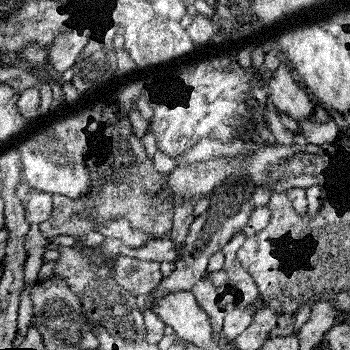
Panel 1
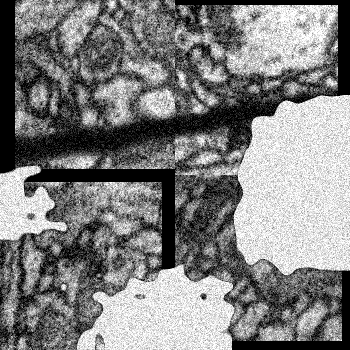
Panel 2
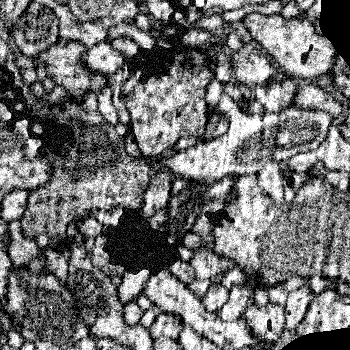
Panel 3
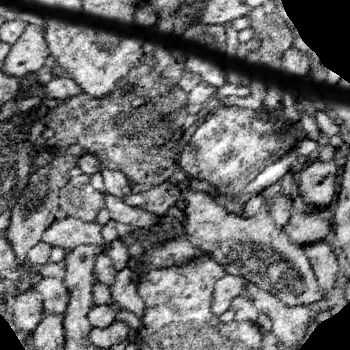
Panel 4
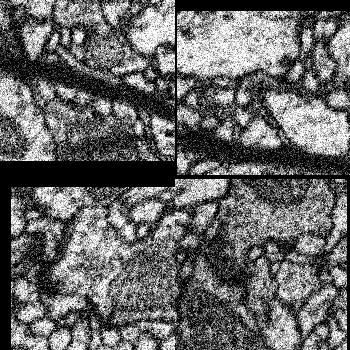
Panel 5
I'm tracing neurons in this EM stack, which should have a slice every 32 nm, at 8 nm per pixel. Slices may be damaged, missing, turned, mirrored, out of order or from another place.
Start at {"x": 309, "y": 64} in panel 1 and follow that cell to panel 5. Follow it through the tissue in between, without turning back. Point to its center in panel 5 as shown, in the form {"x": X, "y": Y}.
{"x": 313, "y": 129}

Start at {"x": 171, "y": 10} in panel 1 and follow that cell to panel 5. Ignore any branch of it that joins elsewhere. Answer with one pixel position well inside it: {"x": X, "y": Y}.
{"x": 115, "y": 12}

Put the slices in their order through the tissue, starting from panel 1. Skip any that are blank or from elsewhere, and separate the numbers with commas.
1, 2, 3, 4, 5

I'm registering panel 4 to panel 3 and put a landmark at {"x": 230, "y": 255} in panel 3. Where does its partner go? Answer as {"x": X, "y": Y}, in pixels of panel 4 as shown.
{"x": 145, "y": 303}

